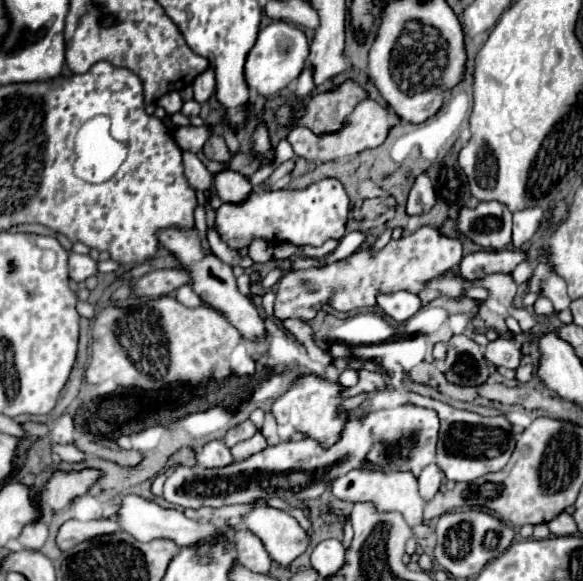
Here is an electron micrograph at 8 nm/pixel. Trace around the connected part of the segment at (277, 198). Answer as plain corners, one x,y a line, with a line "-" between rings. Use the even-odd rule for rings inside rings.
223,170
215,176
215,190
221,202
227,202
217,210
217,230
231,248
245,248
253,238
263,238
267,242
289,240
291,244
321,246
325,240
341,240
345,234
349,196
339,180
319,180
305,190
265,190
255,194
255,188
245,176
233,170
-
245,196
249,196
249,200
241,204

